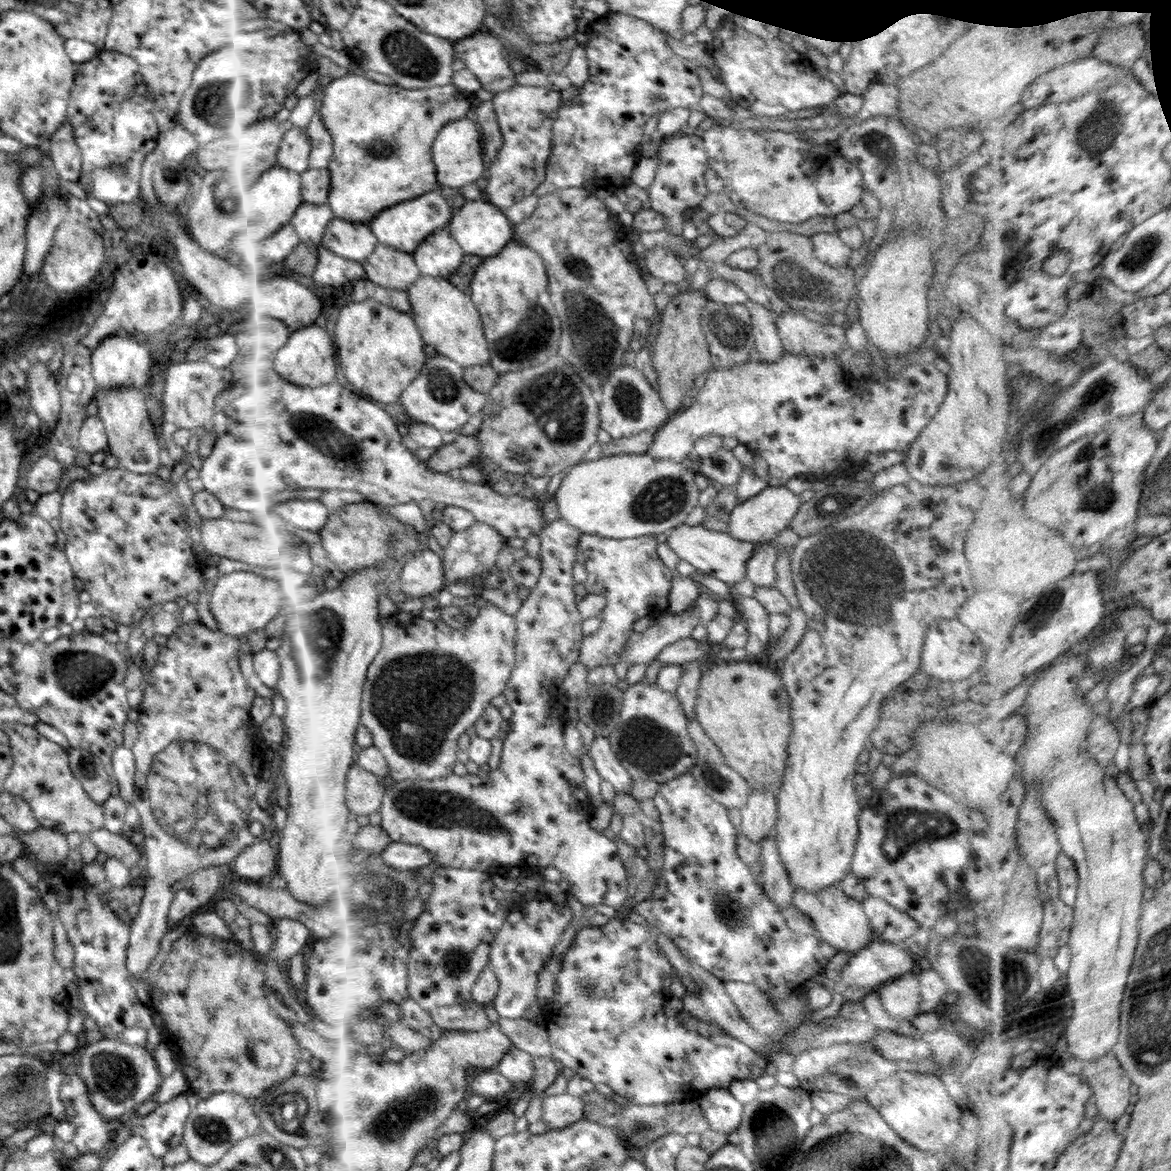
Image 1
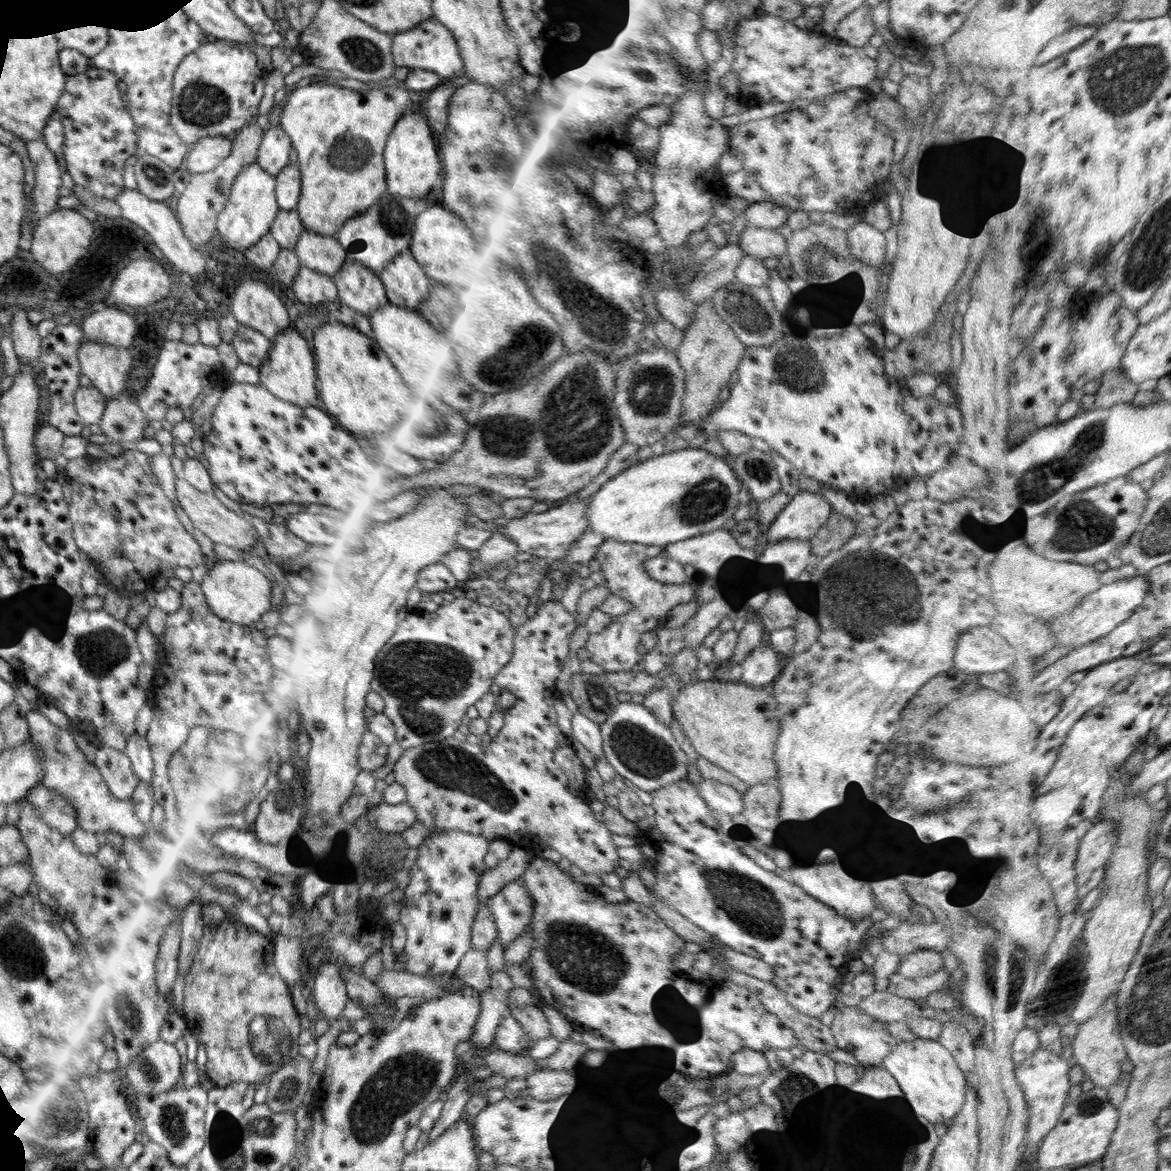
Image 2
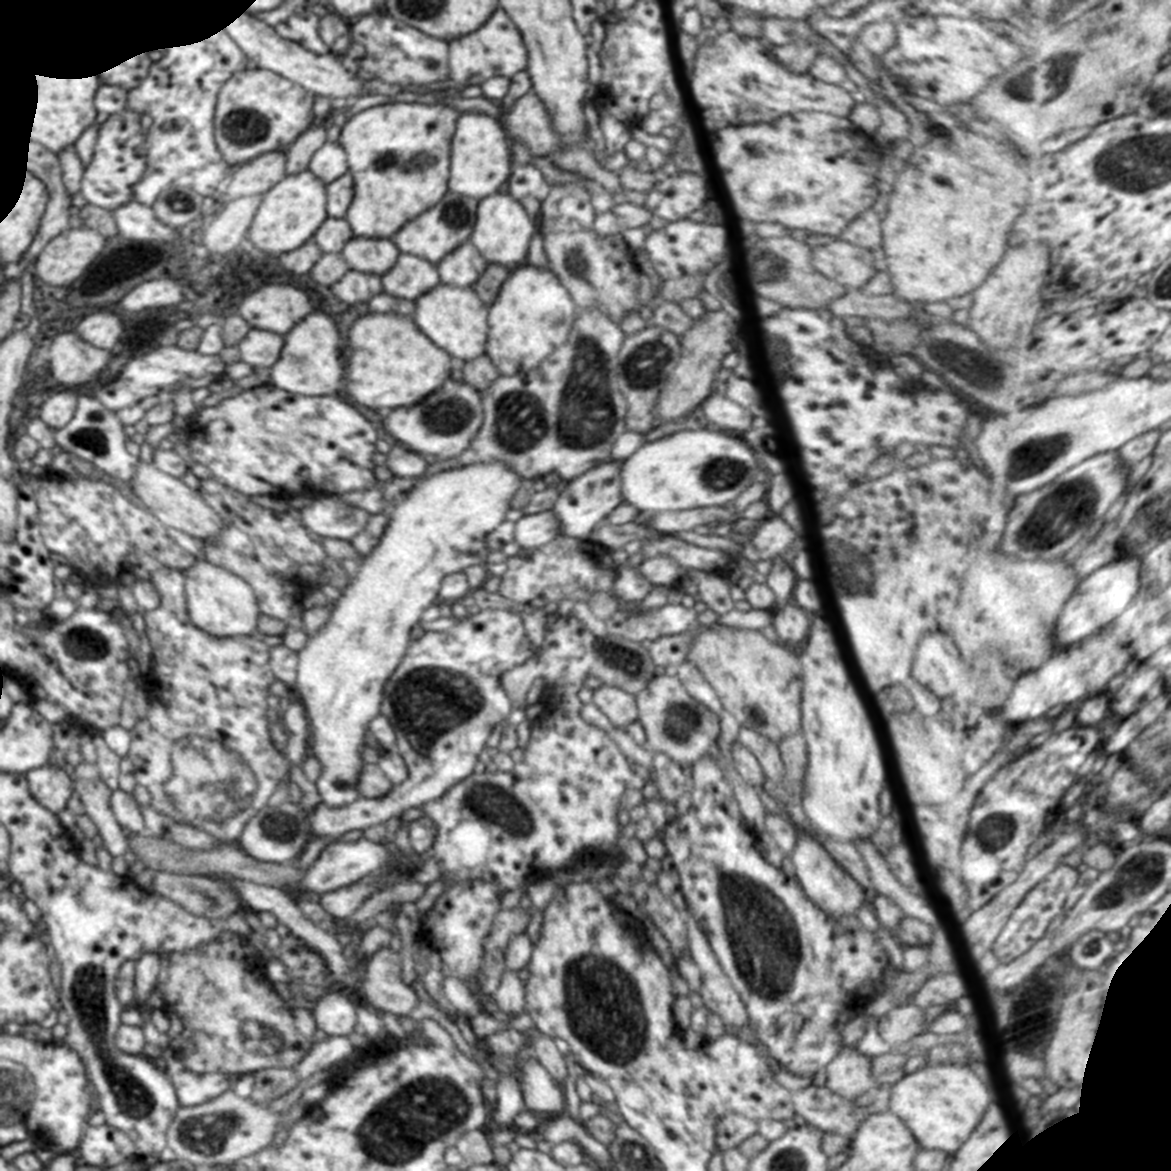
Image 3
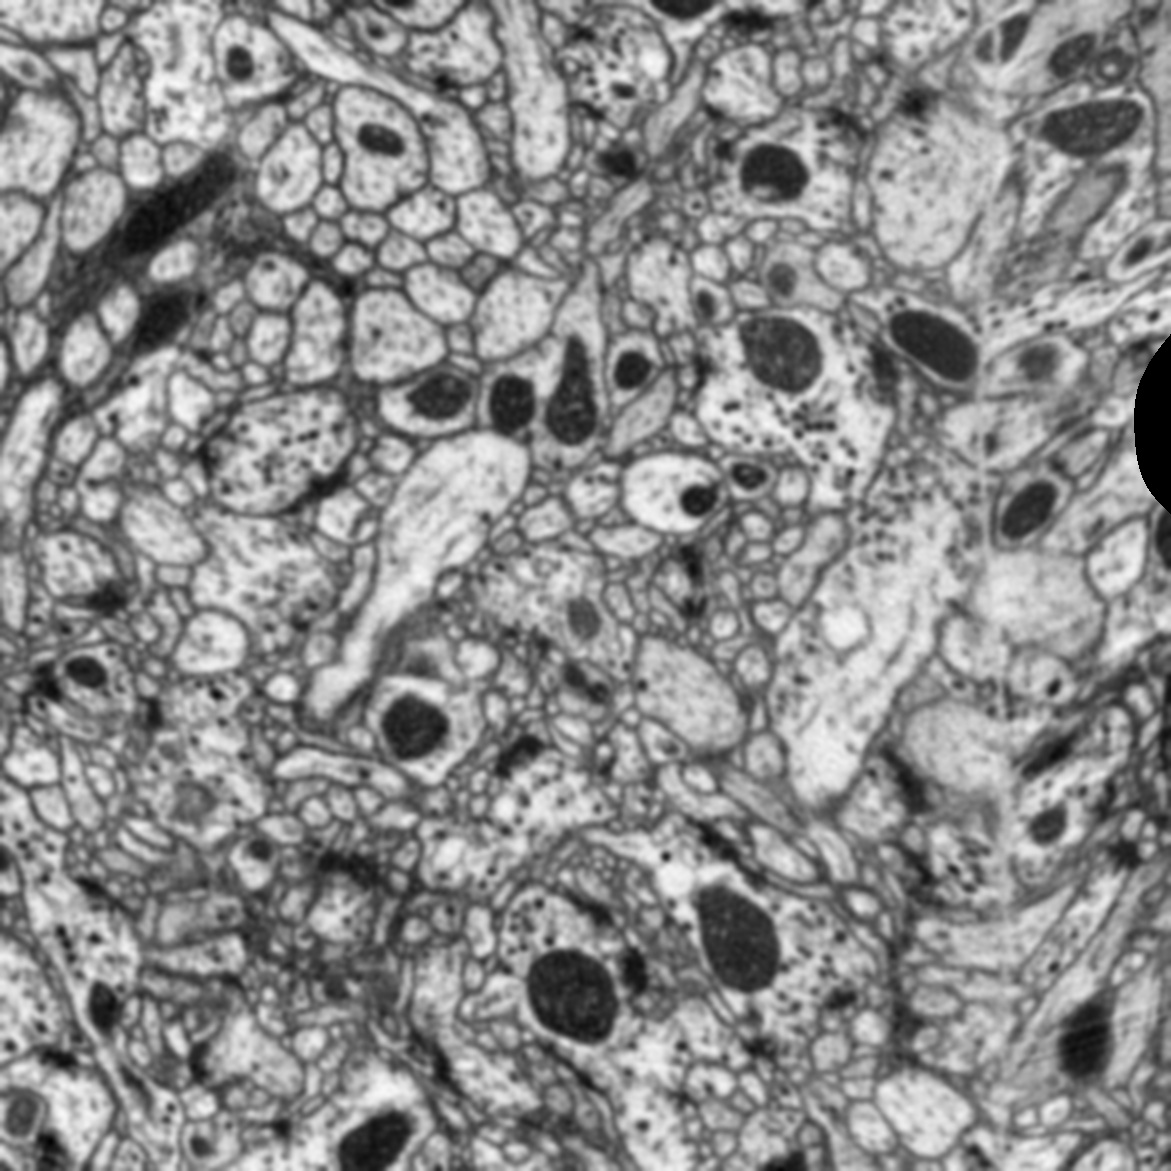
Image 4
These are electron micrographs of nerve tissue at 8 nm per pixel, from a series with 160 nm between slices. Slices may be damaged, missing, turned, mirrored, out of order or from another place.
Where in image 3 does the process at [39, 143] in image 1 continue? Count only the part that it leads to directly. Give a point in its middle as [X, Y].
[45, 91]

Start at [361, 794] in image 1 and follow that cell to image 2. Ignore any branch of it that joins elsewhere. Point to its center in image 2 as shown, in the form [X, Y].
[373, 753]

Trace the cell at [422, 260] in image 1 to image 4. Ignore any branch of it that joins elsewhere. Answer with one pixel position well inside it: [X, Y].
[452, 250]

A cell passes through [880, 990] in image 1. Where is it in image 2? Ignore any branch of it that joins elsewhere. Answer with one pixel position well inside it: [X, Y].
[920, 963]

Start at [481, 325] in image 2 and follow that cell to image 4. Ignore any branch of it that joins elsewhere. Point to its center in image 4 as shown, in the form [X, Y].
[515, 312]

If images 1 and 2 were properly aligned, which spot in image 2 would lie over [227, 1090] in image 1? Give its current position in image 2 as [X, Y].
[239, 1078]

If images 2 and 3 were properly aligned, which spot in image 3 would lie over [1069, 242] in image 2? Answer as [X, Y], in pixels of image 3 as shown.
[1091, 277]

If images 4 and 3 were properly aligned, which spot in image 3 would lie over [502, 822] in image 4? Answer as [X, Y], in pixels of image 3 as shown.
[532, 795]

